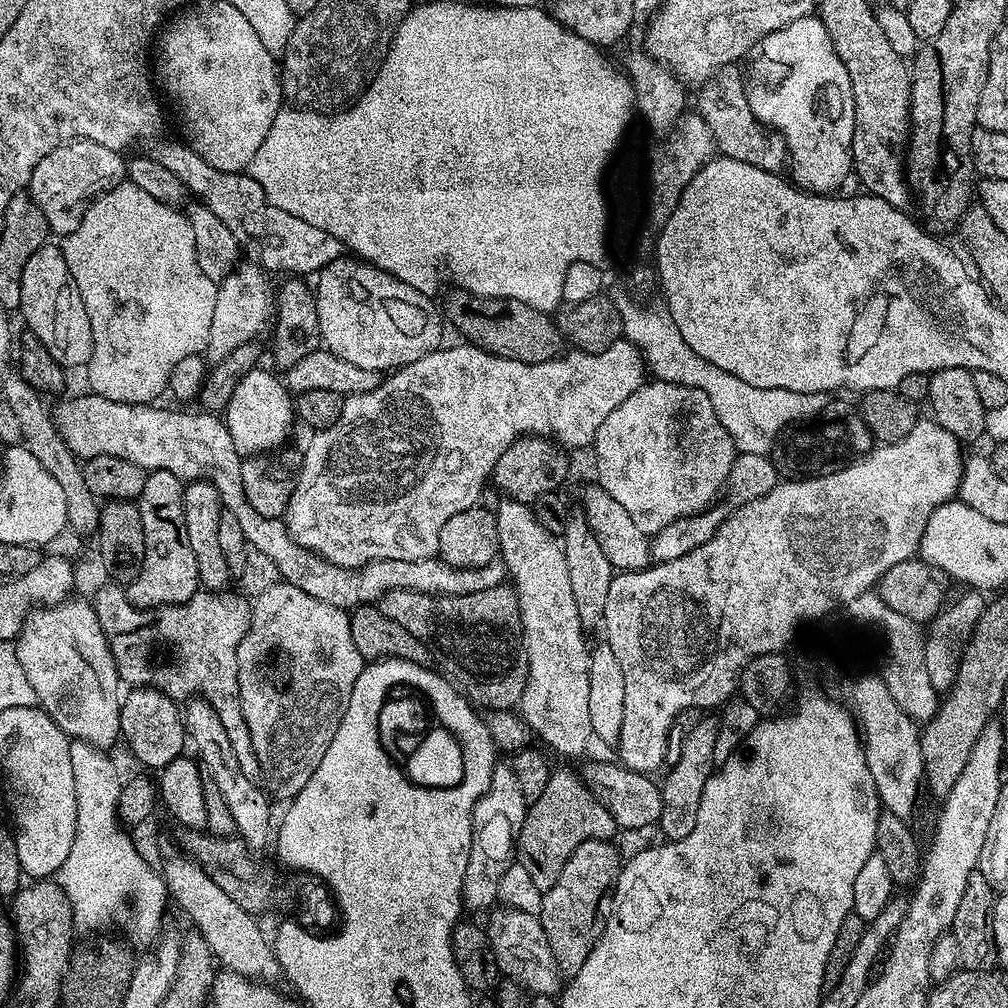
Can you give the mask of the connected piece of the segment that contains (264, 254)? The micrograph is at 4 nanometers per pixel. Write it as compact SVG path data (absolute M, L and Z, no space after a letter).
M163 140L154 149L156 160L162 162L166 170L173 171L185 189L196 195L193 197L199 203L222 218L222 223L230 229L230 234L234 234L249 261L272 274L319 274L324 267L345 255L344 244L338 242L334 234L326 234L326 230L318 230L318 226L310 226L310 222L294 218L294 214L286 214L286 210L278 210L278 206L266 198L263 186L254 177L244 172L214 170L214 166L210 166L210 162L199 156L187 142L180 141L179 144L176 140Z

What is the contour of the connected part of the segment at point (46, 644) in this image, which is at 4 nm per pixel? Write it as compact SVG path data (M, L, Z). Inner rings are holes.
M76 599L61 600L29 612L14 645L27 681L34 688L36 704L43 708L44 713L72 740L84 740L98 749L112 750L110 748L115 746L116 740L118 744L121 739L122 681L114 654L106 642L106 634L102 634L93 601Z

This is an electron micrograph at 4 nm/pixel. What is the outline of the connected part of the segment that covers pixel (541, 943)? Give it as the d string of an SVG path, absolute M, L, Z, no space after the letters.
M503 906L497 907L492 914L488 924L486 923L486 931L499 971L510 980L523 985L525 991L532 996L555 997L562 988L562 973L556 967L550 942L546 942L546 930L542 930L539 916Z

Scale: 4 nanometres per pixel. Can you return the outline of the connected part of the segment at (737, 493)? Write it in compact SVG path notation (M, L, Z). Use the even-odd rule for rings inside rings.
M740 452L734 466L730 466L728 483L722 498L717 499L716 503L711 504L706 510L690 514L686 518L678 518L661 532L655 533L651 541L651 559L656 562L670 562L674 558L682 558L682 554L690 554L690 550L698 550L698 546L710 542L710 538L718 534L718 528L722 526L722 522L726 522L726 518L730 518L732 512L762 498L777 482L777 470L767 455Z

